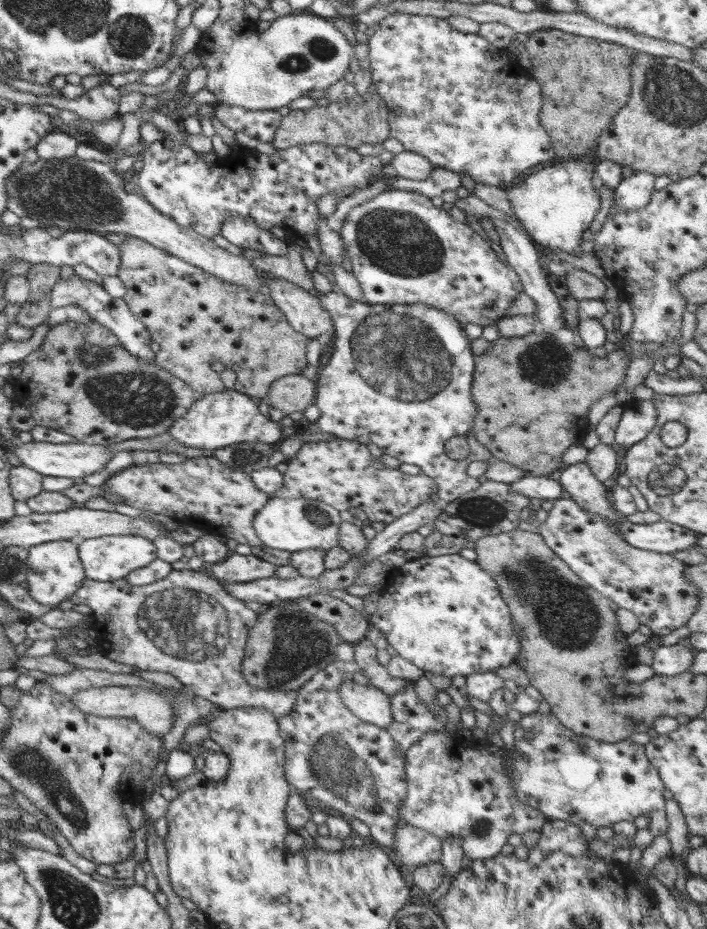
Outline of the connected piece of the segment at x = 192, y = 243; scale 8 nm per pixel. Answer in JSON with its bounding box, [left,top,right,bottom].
[6,157,261,292]

